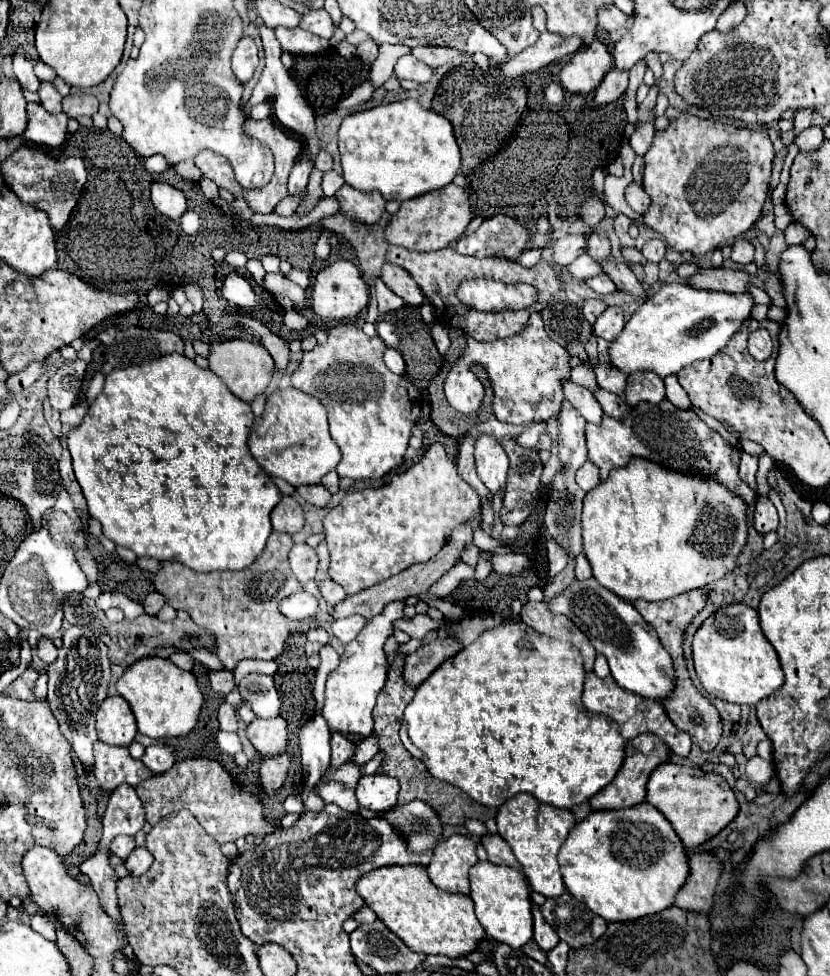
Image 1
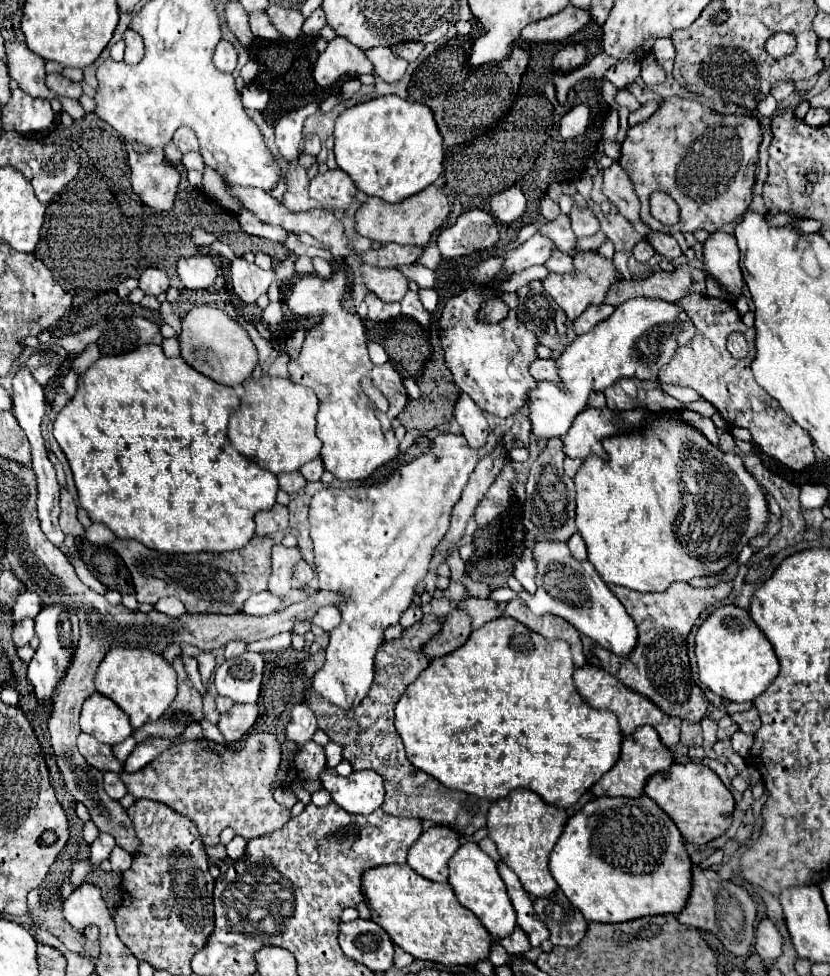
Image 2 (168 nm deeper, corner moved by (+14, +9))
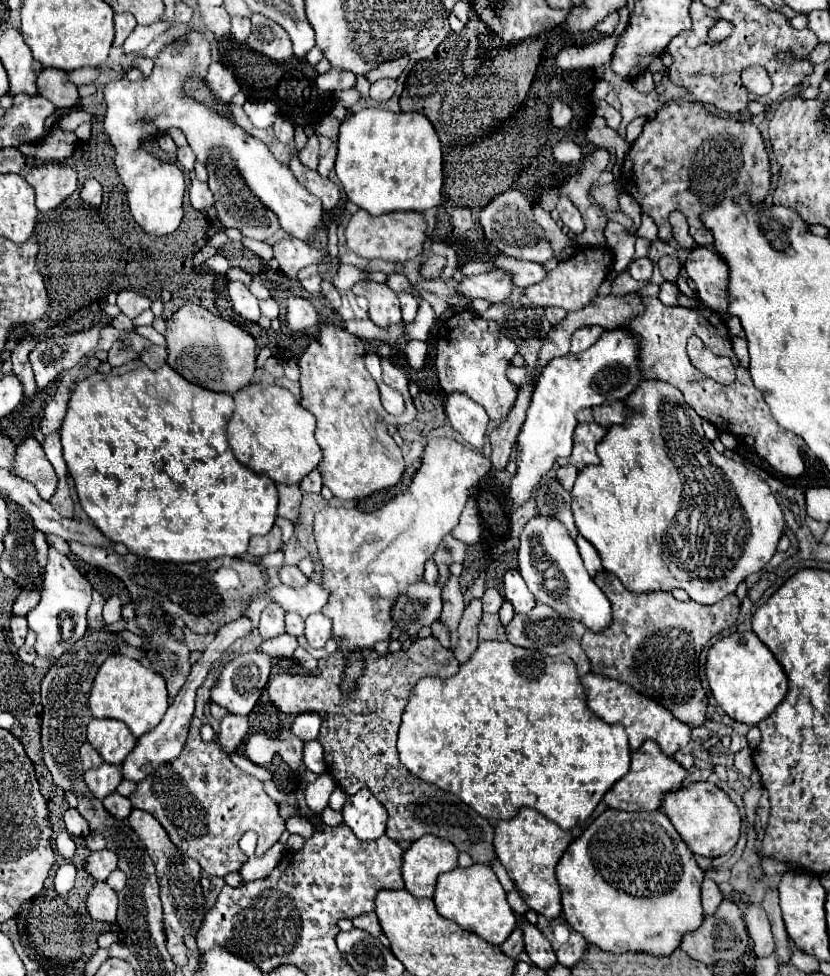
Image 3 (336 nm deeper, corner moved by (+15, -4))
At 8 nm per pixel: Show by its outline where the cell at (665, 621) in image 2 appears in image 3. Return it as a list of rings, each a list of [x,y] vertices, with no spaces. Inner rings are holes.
[[[601,569],[593,581],[607,595],[613,619],[605,631],[585,631],[581,647],[591,659],[591,671],[631,685],[639,693],[655,699],[683,723],[697,727],[707,717],[707,693],[699,677],[699,655],[713,635],[729,629],[739,613],[735,595],[717,605],[677,601],[667,591],[631,593],[609,571]]]

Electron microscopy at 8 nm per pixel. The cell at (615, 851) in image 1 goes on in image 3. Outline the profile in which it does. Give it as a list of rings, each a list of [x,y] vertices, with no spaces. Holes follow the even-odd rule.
[[[607,809],[569,845],[557,865],[557,881],[567,923],[579,931],[587,943],[611,953],[641,951],[647,955],[671,955],[681,945],[683,935],[695,931],[703,923],[703,877],[705,875],[699,869],[695,855],[687,849],[683,839],[677,835],[677,829],[661,811],[627,813]]]

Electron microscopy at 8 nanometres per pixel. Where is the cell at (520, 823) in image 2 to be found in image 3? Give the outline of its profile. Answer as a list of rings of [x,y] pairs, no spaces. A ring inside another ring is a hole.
[[[523,807],[515,819],[499,821],[495,827],[495,849],[501,865],[507,869],[523,901],[535,913],[545,915],[547,919],[555,919],[561,913],[561,893],[555,877],[555,867],[569,847],[569,839],[573,839],[569,831],[563,831],[559,825],[529,807]]]

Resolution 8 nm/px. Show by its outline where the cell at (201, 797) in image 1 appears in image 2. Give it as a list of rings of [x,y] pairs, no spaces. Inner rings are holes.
[[[252,734],[244,748],[240,750],[228,750],[226,746],[218,746],[210,740],[198,740],[198,742],[184,742],[178,746],[172,746],[170,750],[162,752],[158,760],[150,762],[142,770],[134,774],[120,772],[122,782],[128,788],[128,794],[132,794],[136,800],[150,798],[158,802],[166,802],[176,812],[188,816],[200,830],[200,836],[206,846],[216,846],[220,832],[230,826],[236,834],[250,840],[256,836],[270,834],[278,828],[282,828],[290,820],[290,810],[280,806],[272,798],[272,782],[278,772],[280,764],[280,744],[274,734]]]

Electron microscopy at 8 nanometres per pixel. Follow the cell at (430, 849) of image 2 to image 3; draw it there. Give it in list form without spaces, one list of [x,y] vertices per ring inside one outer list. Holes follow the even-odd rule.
[[[423,835],[413,841],[401,865],[405,889],[415,897],[431,897],[437,877],[445,871],[453,871],[457,867],[457,857],[459,851],[447,839]]]

